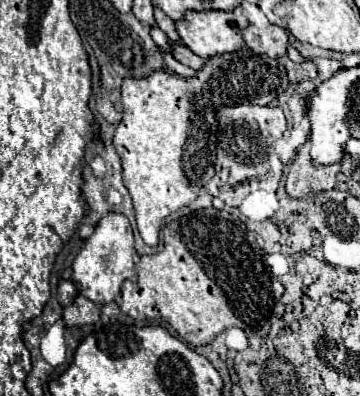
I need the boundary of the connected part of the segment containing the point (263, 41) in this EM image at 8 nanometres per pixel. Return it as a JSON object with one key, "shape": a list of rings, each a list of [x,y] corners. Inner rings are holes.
{"shape":[[[248,25],[246,29],[242,29],[242,37],[244,37],[244,43],[256,53],[266,53],[270,57],[286,55],[288,35],[286,35],[286,29],[278,25],[268,25],[264,29],[256,25]]]}

